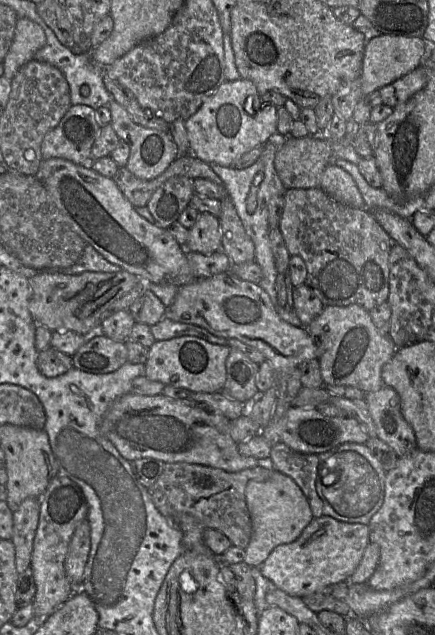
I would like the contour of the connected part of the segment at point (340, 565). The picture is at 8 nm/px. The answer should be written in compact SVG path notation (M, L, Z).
M322 515L313 518L301 535L293 542L277 546L259 567L262 575L277 589L291 596L304 597L338 582L348 582L358 567L366 546L370 543L369 529L365 524L347 523Z

